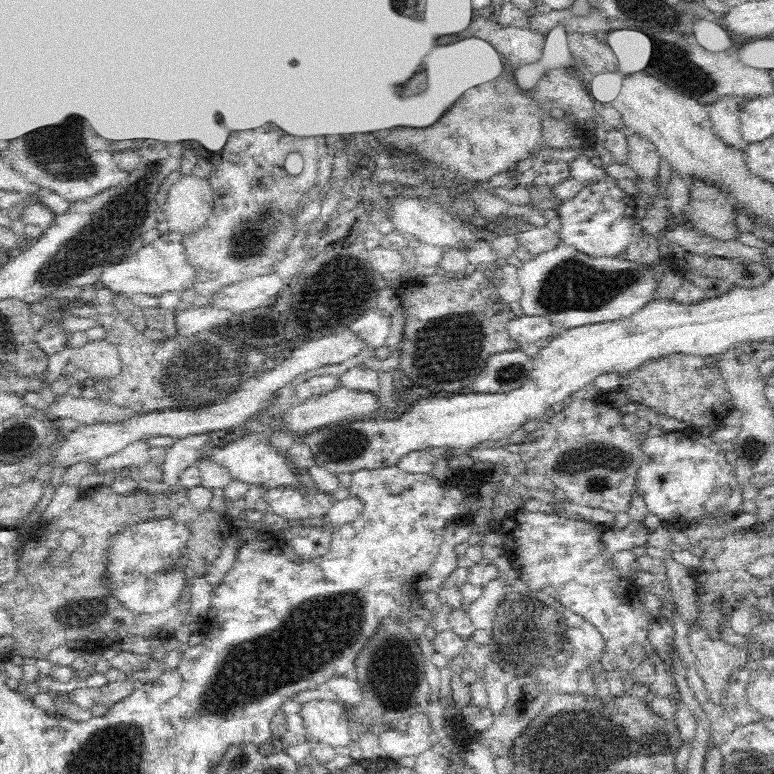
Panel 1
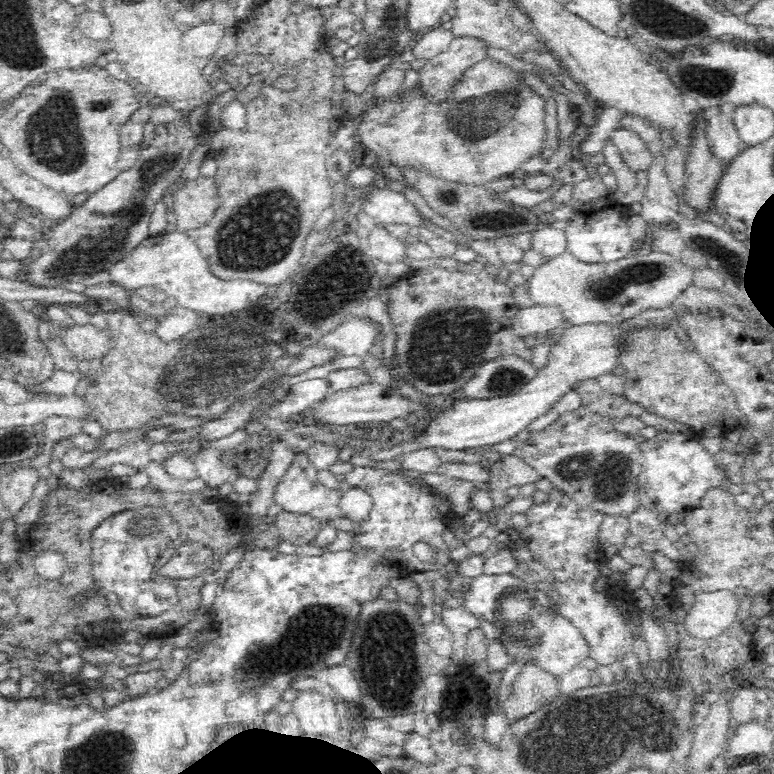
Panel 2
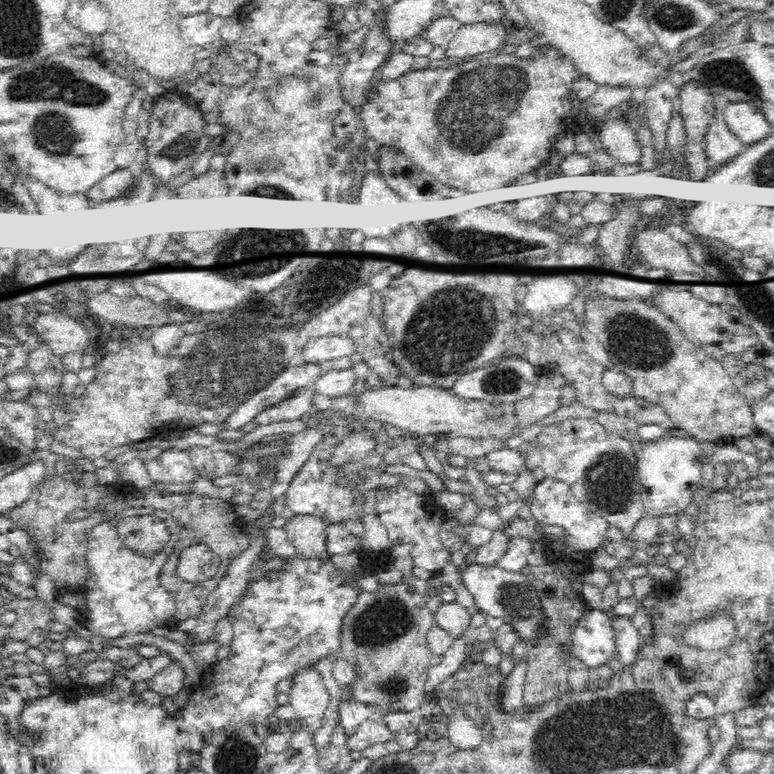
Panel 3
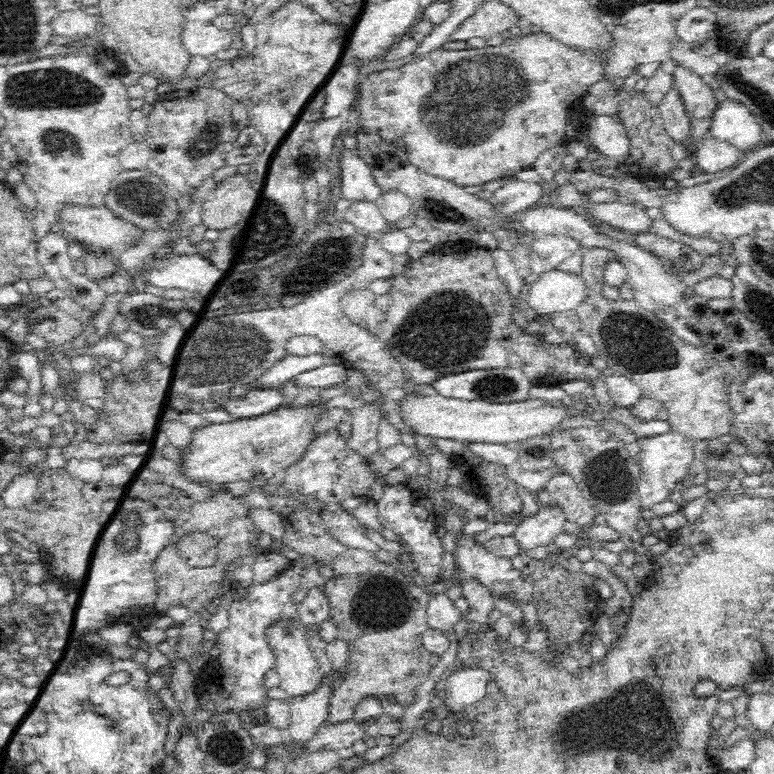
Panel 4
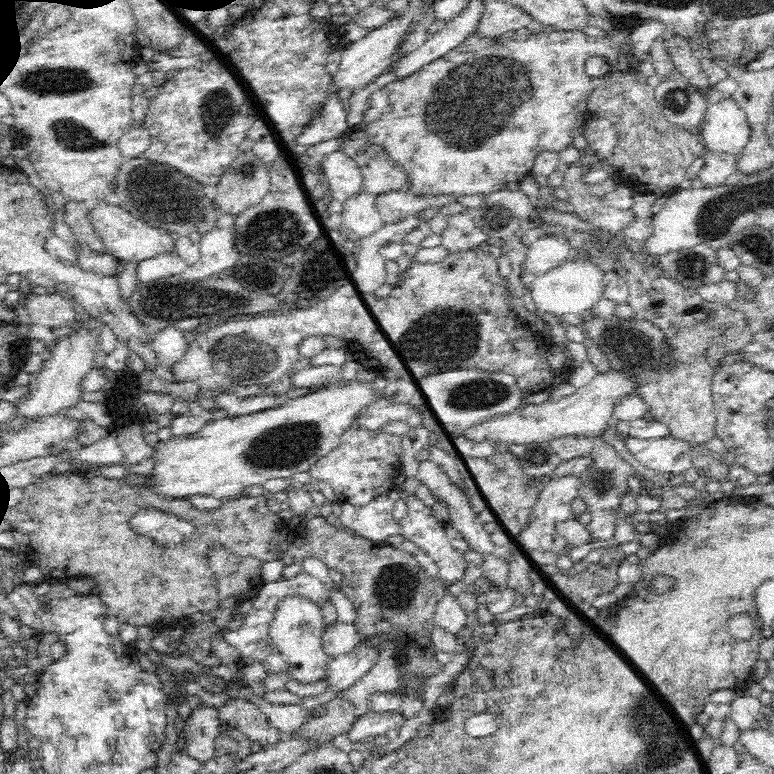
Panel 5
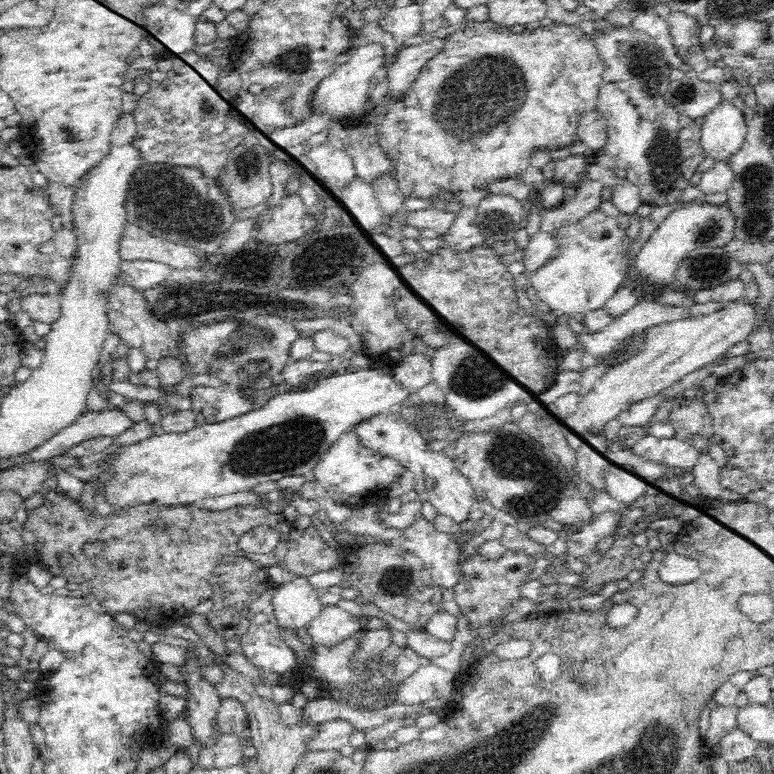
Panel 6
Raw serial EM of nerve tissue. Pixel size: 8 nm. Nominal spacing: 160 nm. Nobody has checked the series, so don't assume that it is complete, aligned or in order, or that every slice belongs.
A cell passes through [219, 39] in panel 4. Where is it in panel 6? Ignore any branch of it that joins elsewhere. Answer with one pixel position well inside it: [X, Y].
[171, 30]

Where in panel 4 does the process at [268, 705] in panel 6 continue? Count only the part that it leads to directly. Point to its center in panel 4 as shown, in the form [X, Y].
[380, 615]

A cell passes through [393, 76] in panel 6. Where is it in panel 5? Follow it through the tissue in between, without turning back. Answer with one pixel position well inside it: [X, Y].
[440, 44]

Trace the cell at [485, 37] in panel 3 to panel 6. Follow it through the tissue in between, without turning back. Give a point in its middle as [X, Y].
[508, 10]

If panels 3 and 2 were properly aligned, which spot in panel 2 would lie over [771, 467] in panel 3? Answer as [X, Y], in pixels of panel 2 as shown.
[771, 464]

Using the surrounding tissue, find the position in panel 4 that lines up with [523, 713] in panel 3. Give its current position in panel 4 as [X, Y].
[521, 709]

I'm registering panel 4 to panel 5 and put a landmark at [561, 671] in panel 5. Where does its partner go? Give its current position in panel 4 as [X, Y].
[546, 679]

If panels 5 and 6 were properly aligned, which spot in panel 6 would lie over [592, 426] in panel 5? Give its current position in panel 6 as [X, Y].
[593, 428]

